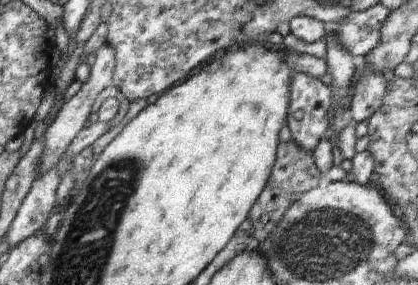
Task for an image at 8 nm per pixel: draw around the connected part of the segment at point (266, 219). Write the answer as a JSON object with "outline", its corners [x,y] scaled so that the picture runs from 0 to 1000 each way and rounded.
{"outline":[[[699,488],[689,502],[665,502],[660,565],[656,565],[656,586],[646,600],[646,621],[641,621],[627,677],[608,705],[598,747],[593,747],[593,775],[608,796],[608,839],[617,853],[627,853],[651,818],[651,804],[675,775],[689,726],[699,712],[708,712],[727,677],[756,663],[761,649],[770,649],[770,607],[756,593],[746,537],[732,537]]]}

